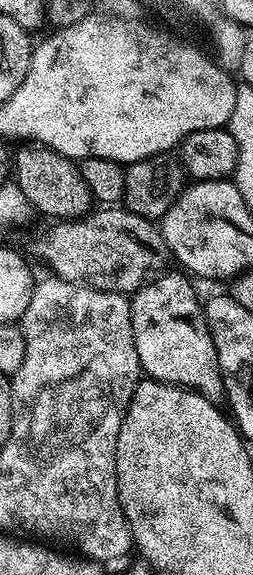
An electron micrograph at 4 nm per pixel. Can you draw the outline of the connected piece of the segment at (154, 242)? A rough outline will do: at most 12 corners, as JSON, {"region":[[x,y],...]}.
{"region":[[127,208],[56,220],[40,254],[66,282],[131,296],[170,262]]}

